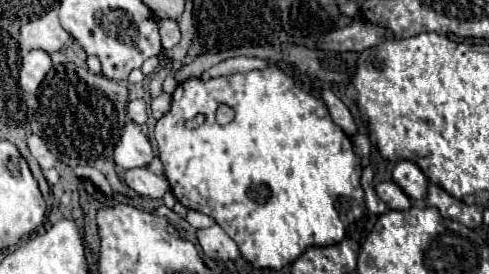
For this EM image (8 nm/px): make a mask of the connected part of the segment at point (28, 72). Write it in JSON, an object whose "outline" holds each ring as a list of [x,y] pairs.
{"outline":[[[28,51],[22,57],[22,67],[20,67],[20,87],[24,91],[36,91],[46,73],[52,69],[52,59],[46,51]]]}

